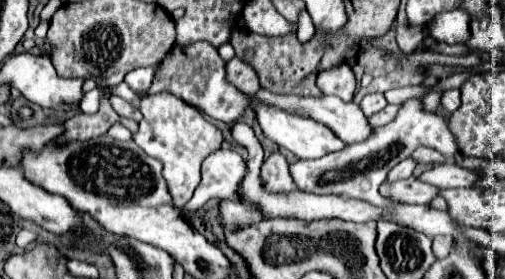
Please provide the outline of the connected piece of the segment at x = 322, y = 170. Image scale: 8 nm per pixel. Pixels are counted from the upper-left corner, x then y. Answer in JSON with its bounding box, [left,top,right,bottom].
[289,100,457,206]

